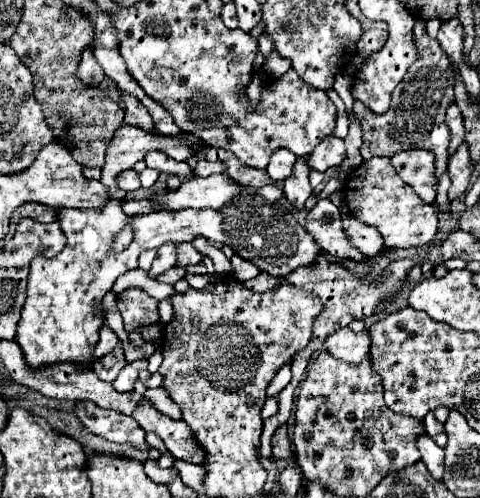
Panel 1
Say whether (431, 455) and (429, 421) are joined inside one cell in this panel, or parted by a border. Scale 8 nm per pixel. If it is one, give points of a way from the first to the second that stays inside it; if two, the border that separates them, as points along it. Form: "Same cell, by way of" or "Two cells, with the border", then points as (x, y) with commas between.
Two cells, with the border (425, 433), (428, 434), (430, 438), (432, 438), (432, 440), (435, 442), (435, 445), (438, 445), (440, 446), (440, 448), (444, 449)

